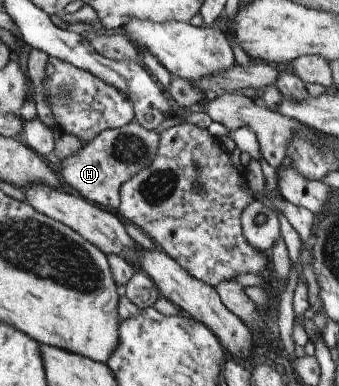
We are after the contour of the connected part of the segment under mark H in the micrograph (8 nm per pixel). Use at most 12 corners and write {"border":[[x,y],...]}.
{"border":[[136,120],[60,160],[62,184],[116,212],[159,135]]}

